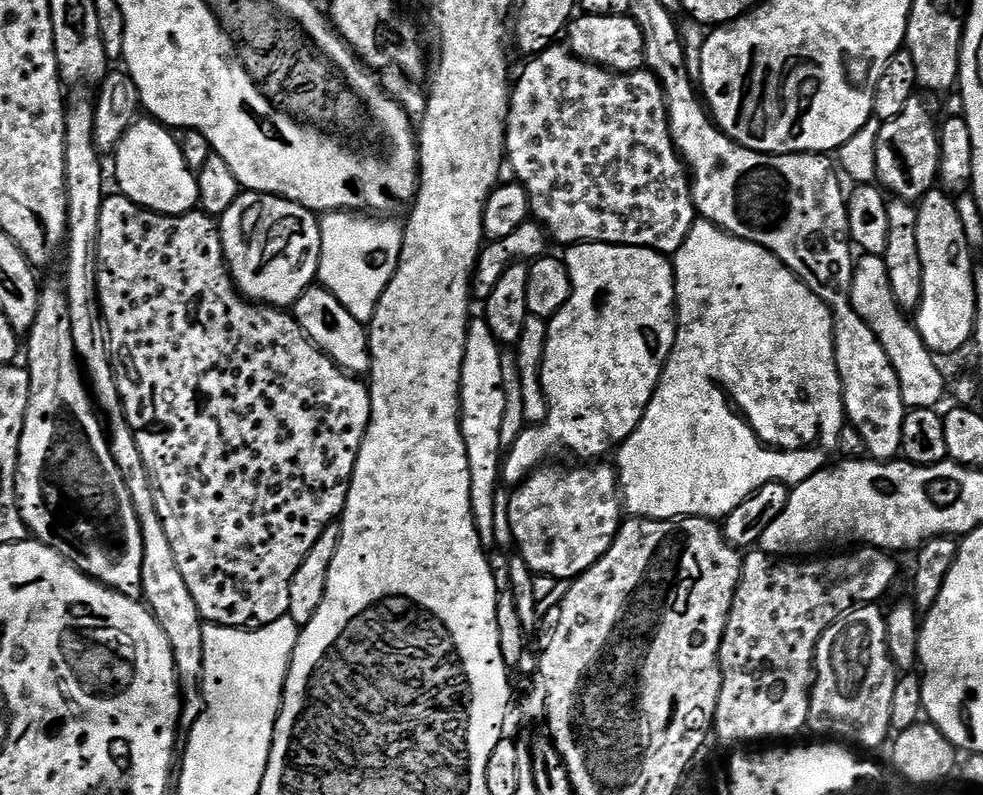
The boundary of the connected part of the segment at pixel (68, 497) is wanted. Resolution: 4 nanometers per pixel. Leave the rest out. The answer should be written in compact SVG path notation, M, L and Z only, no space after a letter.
M45 287L41 291L38 318L26 336L26 352L27 348L30 398L26 406L26 422L20 439L16 471L16 500L20 503L20 516L35 539L57 548L75 568L82 570L92 580L121 592L123 596L139 597L142 592L144 539L138 514L134 510L124 475L114 462L109 437L102 427L89 385L82 375L74 334L70 330L68 297L61 289L59 292L56 288Z

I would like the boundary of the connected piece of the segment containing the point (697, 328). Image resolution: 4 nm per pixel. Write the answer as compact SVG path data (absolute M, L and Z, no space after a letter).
M700 218L693 224L688 237L674 254L678 327L670 358L664 364L656 392L648 404L642 422L618 449L618 479L623 507L632 518L646 520L679 520L682 516L701 516L723 521L746 498L767 484L795 486L829 463L828 455L840 447L840 435L846 427L844 405L838 402L836 355L832 345L832 310L794 275L773 252L749 240L731 236L716 224Z

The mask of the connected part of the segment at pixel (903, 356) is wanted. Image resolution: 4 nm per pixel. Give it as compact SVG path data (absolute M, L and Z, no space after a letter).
M865 253L861 255L853 265L851 282L851 305L855 312L872 330L875 337L882 343L886 354L889 354L891 364L899 376L899 384L902 386L903 402L907 409L913 408L936 408L939 405L944 392L946 394L946 384L944 388L944 376L935 361L935 355L923 344L915 325L905 316L905 313L897 306L896 299L893 298L893 290L890 288L889 272L885 260L881 256Z

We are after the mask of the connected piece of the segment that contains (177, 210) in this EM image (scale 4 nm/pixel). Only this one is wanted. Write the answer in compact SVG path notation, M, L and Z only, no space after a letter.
M151 118L137 119L130 125L114 149L116 180L120 183L118 192L149 212L185 216L199 205L200 191L196 172L186 162L181 141L171 135L175 136L160 121Z

